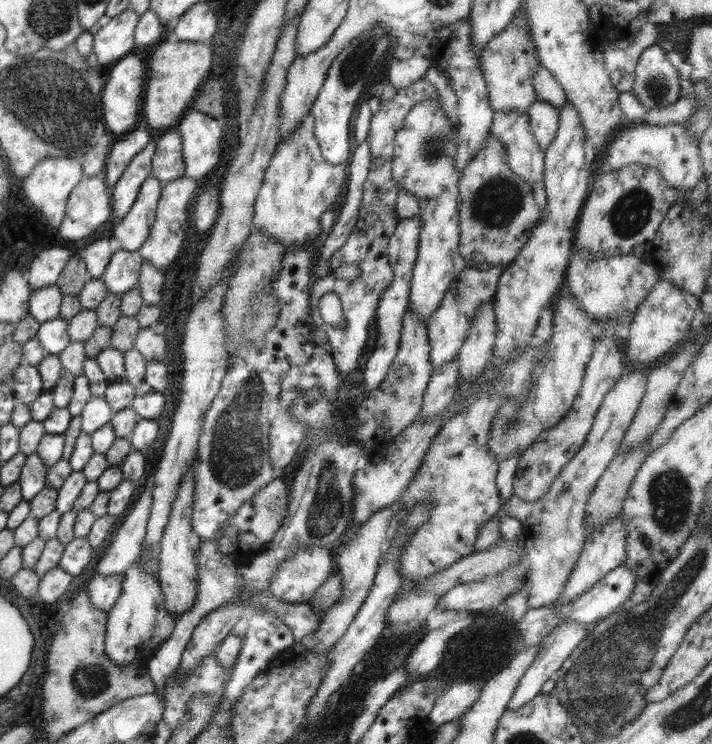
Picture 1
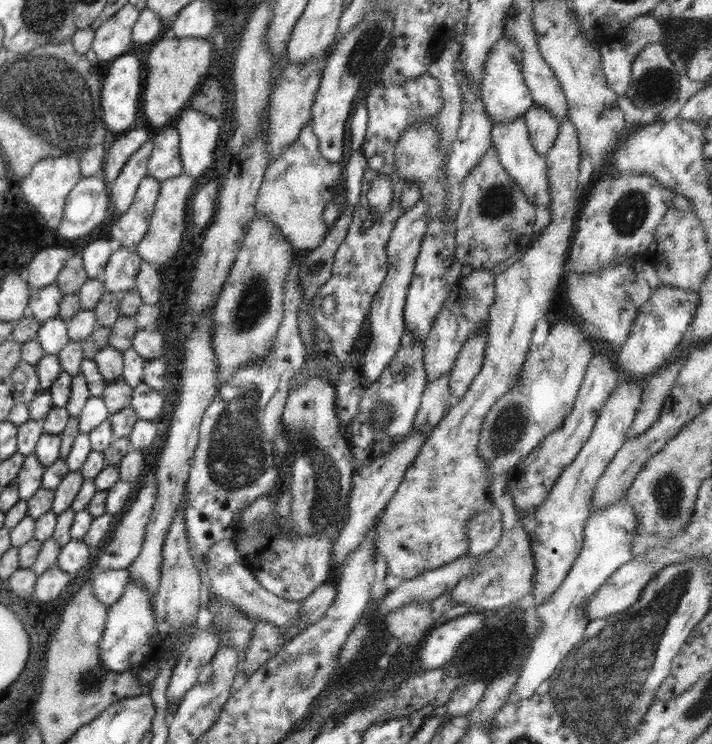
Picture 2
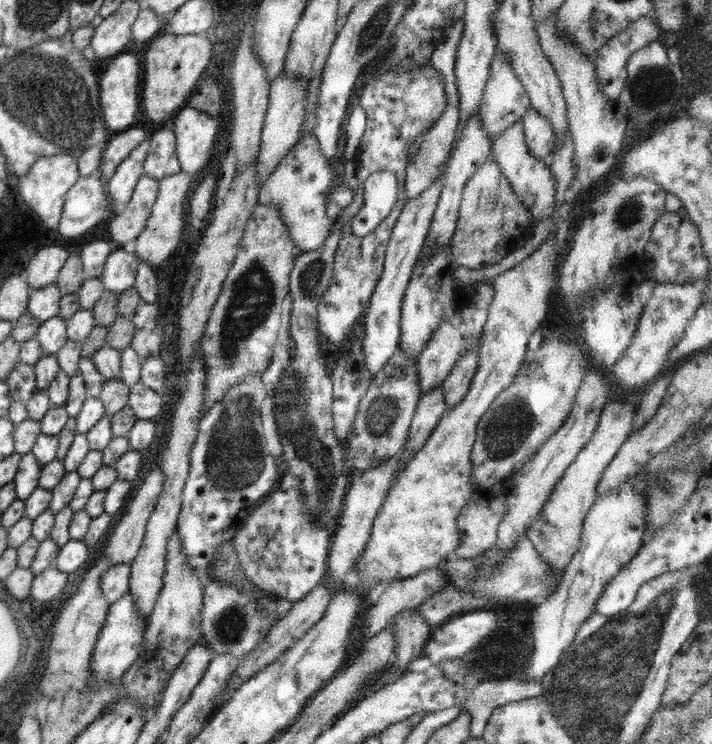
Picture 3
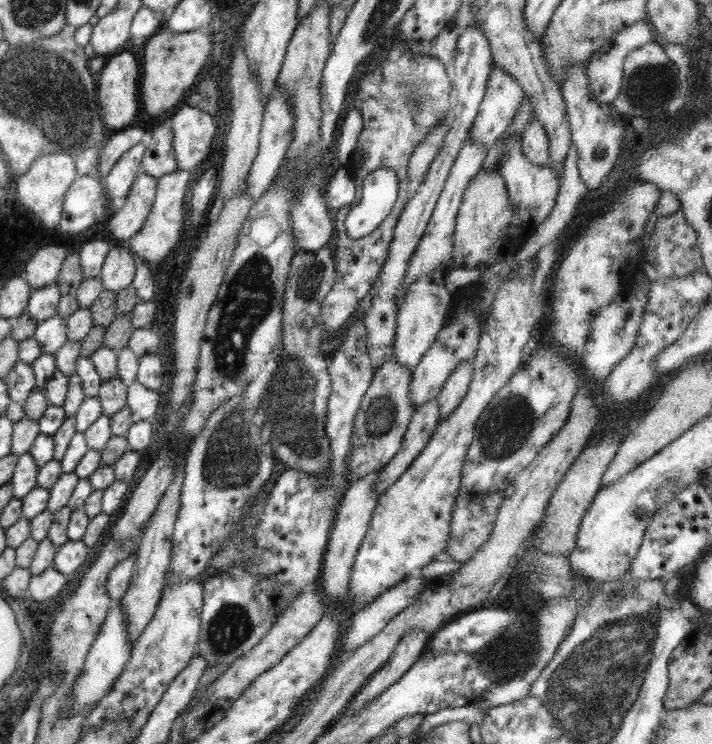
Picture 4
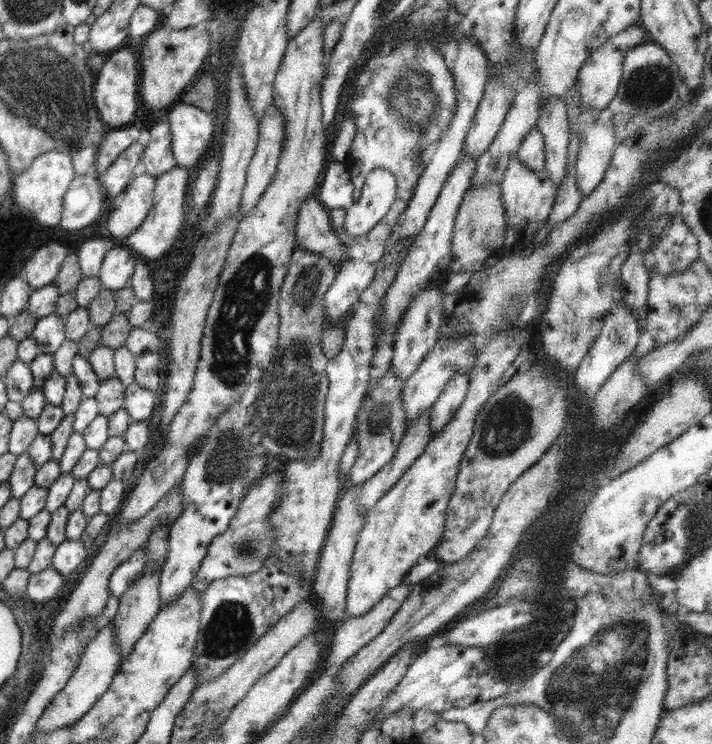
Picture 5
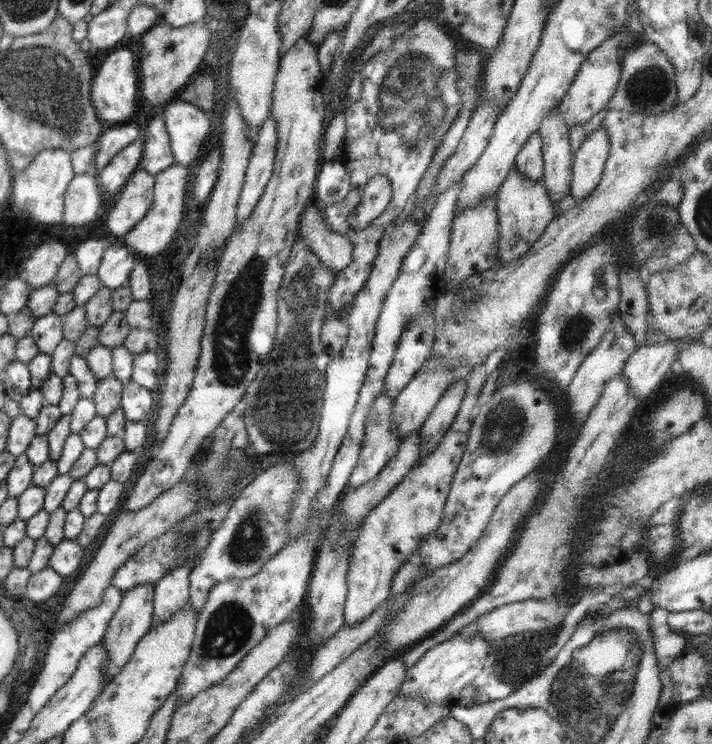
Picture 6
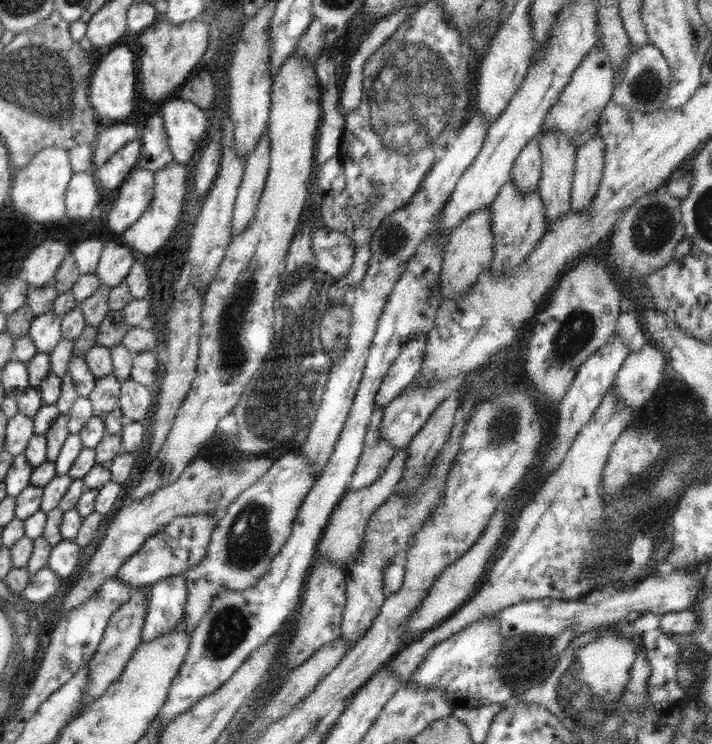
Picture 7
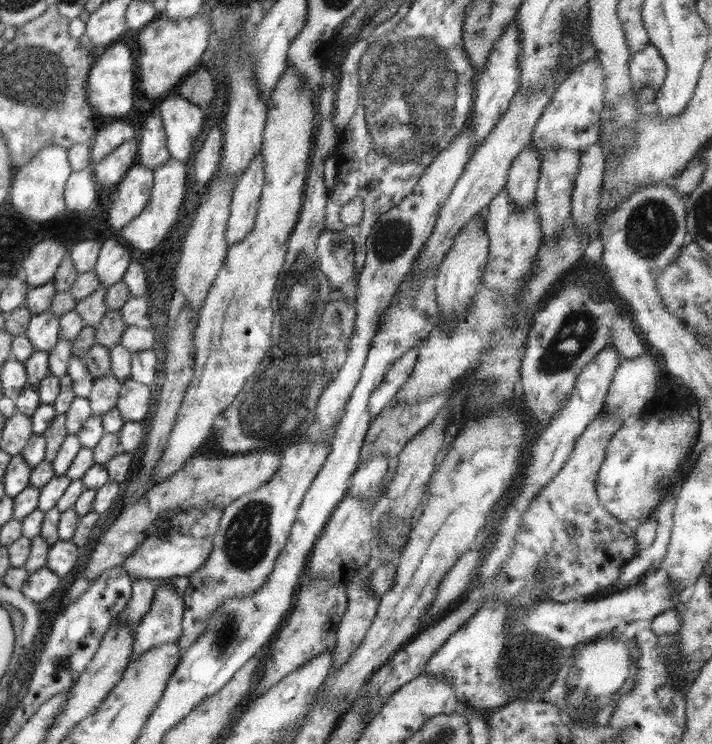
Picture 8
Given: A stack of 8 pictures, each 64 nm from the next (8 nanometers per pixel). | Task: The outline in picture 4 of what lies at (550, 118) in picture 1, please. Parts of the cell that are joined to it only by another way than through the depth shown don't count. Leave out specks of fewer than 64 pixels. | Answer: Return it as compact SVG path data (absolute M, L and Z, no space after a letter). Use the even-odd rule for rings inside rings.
M532 115L532 119L524 126L521 142L523 154L532 163L536 165L548 165L551 162L548 133L535 115Z

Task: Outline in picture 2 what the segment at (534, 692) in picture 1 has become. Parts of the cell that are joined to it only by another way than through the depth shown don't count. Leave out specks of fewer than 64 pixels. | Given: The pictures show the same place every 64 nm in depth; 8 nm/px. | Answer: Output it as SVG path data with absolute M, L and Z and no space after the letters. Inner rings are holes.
M625 498L612 507L592 513L588 518L583 535L583 548L577 560L556 592L544 604L536 607L541 628L538 637L532 641L532 651L526 658L520 677L515 684L518 701L532 698L536 688L554 674L560 662L584 638L588 624L584 616L584 603L588 603L588 599L592 598L592 594L608 577L633 558L631 544L632 536L636 531L635 518L637 517Z

